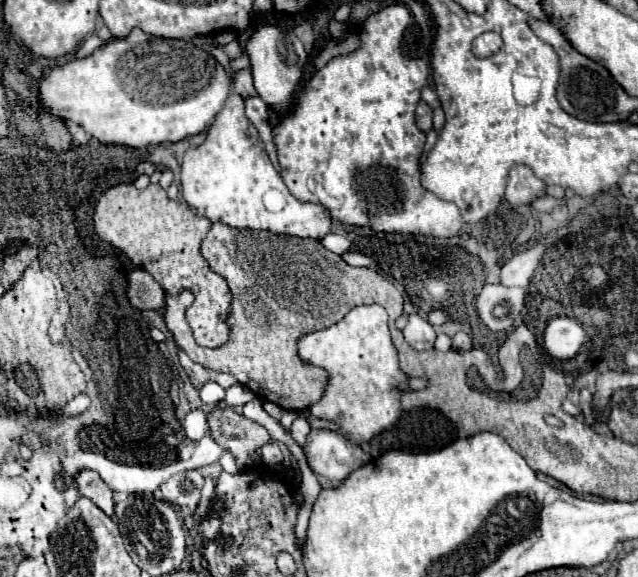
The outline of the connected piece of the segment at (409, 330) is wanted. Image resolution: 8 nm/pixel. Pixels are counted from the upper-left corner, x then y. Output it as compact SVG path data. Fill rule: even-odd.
M411 314L407 326L403 328L403 336L407 344L415 350L429 350L435 342L435 330L433 326L419 314Z

